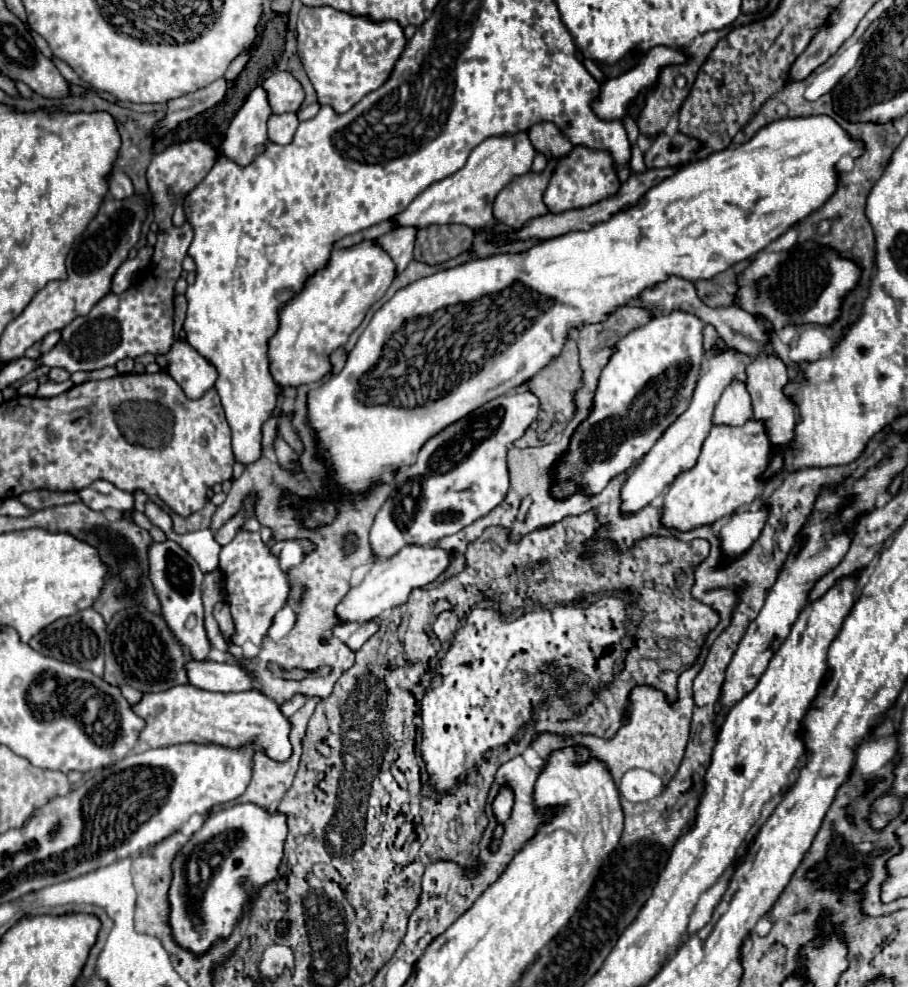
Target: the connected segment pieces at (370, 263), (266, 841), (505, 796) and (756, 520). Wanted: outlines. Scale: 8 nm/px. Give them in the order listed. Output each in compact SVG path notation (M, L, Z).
M365 240L347 250L333 250L331 260L325 270L317 272L311 280L307 280L303 292L289 300L279 310L279 332L269 342L269 356L271 356L271 374L279 386L301 386L319 382L329 370L329 354L343 346L353 330L363 322L367 310L387 292L389 284L395 278L395 264L381 248L375 248L373 240Z
M235 804L211 814L173 860L169 924L175 942L199 954L207 952L215 940L227 938L241 920L245 902L277 876L285 836L285 816L269 814L255 804Z
M501 788L499 796L493 802L493 812L497 814L499 822L503 822L511 814L511 808L513 808L513 792L509 788Z
M755 506L749 512L733 514L731 520L719 532L725 560L733 560L743 552L747 552L751 544L759 538L765 522L767 522L765 506Z

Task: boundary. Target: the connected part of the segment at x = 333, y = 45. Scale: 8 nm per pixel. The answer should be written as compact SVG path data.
M303 6L299 12L299 58L317 90L319 104L329 104L339 114L353 108L363 96L367 96L387 80L391 68L395 66L395 60L399 58L399 52L403 52L403 44L407 44L403 28L393 20L375 24L365 16L347 16L345 12L335 12L335 8L327 6Z

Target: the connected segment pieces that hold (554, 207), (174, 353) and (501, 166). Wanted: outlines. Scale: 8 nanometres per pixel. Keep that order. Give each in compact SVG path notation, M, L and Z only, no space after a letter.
M573 146L569 154L565 154L549 180L549 186L545 188L543 200L547 198L549 212L561 212L567 208L583 208L587 204L595 204L595 200L603 200L607 196L613 196L619 190L621 182L615 170L615 162L609 150L591 150L587 146Z
M185 340L173 342L167 354L157 354L157 364L167 370L191 400L201 398L217 380L215 366Z
M527 132L491 136L471 152L467 164L459 172L431 184L403 212L393 216L391 220L397 226L413 228L427 228L431 224L467 224L469 228L475 228L475 232L491 228L495 222L491 212L495 192L499 192L499 188L505 188L511 178L527 174L531 170L533 156L535 148Z

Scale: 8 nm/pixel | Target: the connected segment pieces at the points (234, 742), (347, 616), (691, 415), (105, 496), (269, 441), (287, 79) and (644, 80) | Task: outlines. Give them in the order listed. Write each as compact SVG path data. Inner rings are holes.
M191 684L173 686L163 692L145 692L143 698L131 706L137 716L145 720L139 740L149 748L185 744L185 742L211 742L227 748L243 746L247 742L263 748L273 760L287 760L291 756L289 722L279 706L255 690L245 692L207 692Z
M431 544L431 546L407 546L407 548L399 550L395 556L375 560L369 574L365 576L365 580L359 586L351 588L347 592L347 596L337 604L335 614L337 614L341 624L375 620L381 616L383 610L401 606L413 588L427 586L441 572L445 572L447 566L449 566L449 554L441 548L437 548L435 544Z
M727 350L727 352L721 352L721 354L709 354L707 356L709 368L701 376L701 380L697 382L697 388L693 392L693 400L691 400L689 408L655 442L655 446L645 454L643 462L639 462L631 470L627 482L623 484L621 500L623 500L623 510L625 512L637 512L643 506L651 504L661 494L661 490L675 480L675 476L679 476L687 468L693 468L695 466L695 460L697 460L699 450L703 446L703 440L707 438L707 434L709 434L709 430L713 426L711 420L713 420L715 404L719 402L723 390L731 384L731 380L743 380L745 382L743 368L747 366L747 360L751 360L751 358L747 354L737 352L737 350Z
M105 480L93 482L85 490L81 490L79 496L91 510L115 508L119 512L129 512L133 508L133 496L125 490L119 490L111 482L105 482Z
M269 418L269 420L263 424L261 432L263 432L261 446L263 446L263 448L273 446L273 440L275 440L275 434L277 434L277 418Z
M275 72L273 76L265 78L263 88L269 94L269 104L275 114L297 112L305 98L303 86L289 72Z
M653 48L637 68L601 84L601 94L595 102L597 116L605 120L621 120L627 114L629 102L639 92L655 84L655 76L659 74L659 68L663 68L663 64L681 64L685 60L687 58L675 48Z

